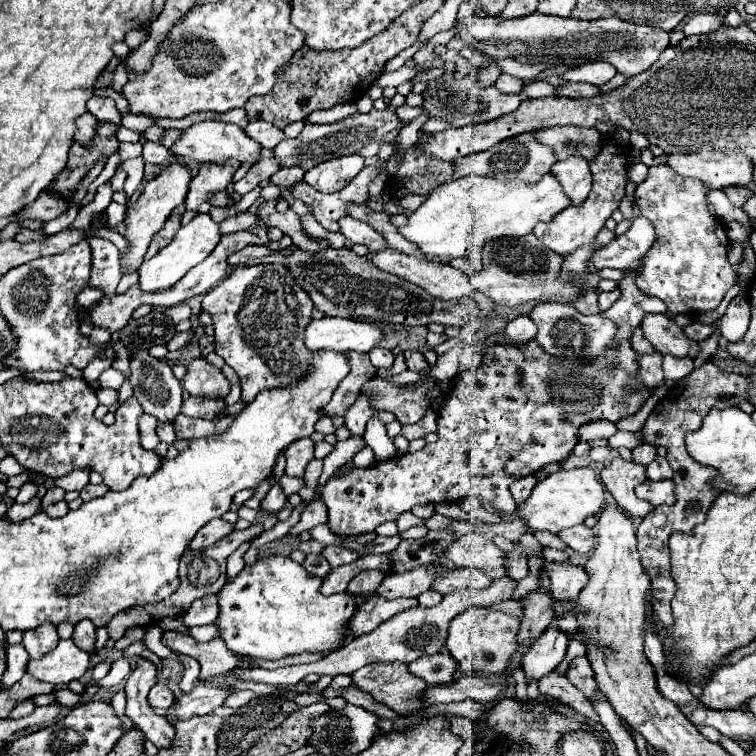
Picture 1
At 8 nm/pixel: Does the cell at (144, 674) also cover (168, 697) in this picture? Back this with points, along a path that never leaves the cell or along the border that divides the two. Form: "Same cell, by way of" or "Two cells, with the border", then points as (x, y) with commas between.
Two cells, with the border (153, 709), (149, 705), (148, 694), (149, 691), (156, 685), (157, 681)

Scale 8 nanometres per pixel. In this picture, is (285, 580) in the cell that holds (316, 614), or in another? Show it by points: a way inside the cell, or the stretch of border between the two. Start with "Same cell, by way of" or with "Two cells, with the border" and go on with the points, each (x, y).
Same cell, by way of (311, 621)

